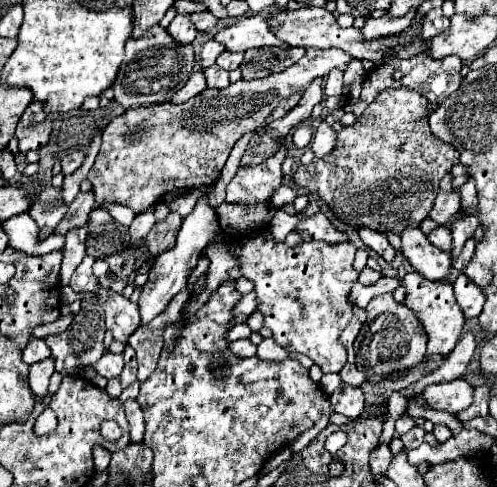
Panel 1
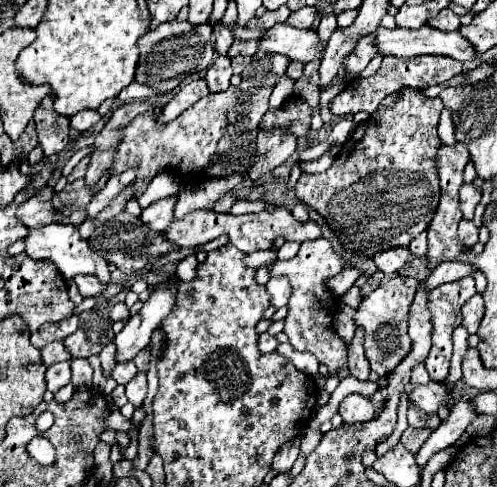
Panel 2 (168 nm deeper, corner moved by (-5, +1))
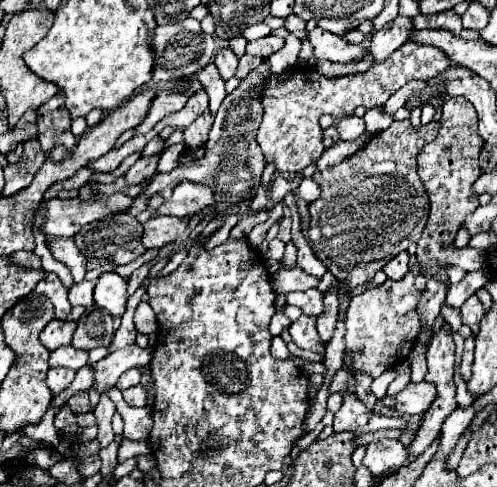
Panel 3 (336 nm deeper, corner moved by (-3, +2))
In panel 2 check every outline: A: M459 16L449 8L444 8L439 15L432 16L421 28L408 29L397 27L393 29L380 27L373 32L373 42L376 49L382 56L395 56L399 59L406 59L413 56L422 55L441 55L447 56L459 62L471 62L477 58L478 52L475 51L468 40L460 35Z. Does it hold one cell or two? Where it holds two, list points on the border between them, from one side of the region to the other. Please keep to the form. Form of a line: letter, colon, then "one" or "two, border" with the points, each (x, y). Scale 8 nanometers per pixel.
A: two, border (425, 24), (443, 31), (458, 31)

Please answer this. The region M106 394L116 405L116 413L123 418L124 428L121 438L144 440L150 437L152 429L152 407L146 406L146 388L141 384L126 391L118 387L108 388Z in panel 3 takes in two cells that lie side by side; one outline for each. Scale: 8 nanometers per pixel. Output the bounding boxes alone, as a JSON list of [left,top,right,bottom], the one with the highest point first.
[[122,384,146,407],[106,387,152,440]]

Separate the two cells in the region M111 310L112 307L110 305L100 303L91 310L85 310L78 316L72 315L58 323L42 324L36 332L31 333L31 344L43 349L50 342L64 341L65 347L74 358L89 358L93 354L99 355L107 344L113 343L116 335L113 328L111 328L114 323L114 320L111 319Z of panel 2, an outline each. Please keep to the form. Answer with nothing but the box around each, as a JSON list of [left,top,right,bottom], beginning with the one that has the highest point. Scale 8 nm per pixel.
[[65,303,114,358],[31,315,78,349]]

